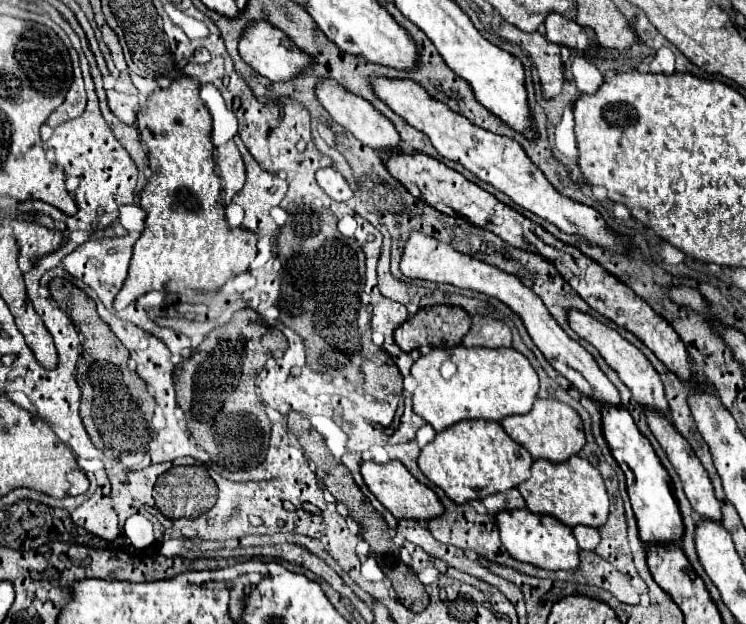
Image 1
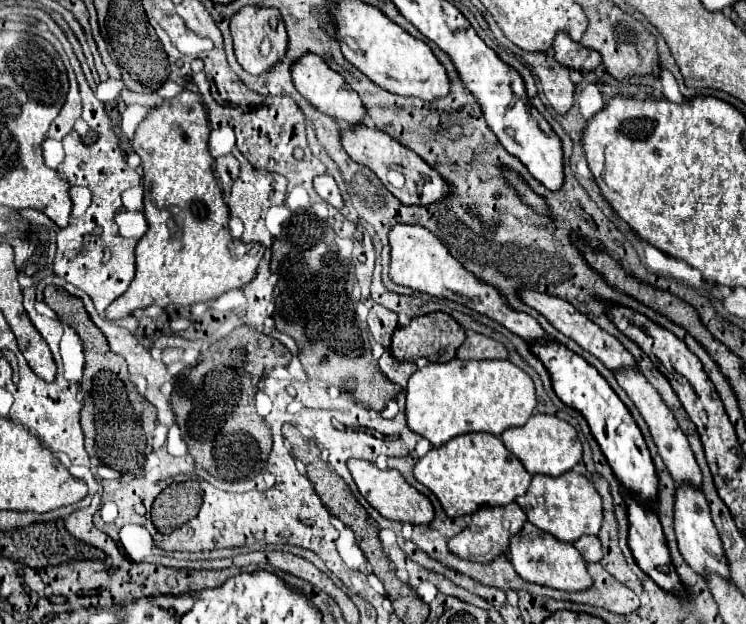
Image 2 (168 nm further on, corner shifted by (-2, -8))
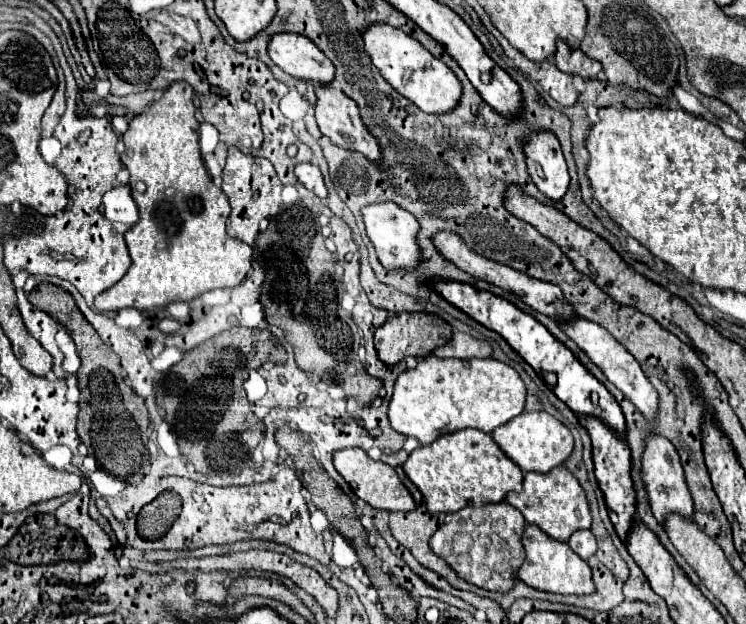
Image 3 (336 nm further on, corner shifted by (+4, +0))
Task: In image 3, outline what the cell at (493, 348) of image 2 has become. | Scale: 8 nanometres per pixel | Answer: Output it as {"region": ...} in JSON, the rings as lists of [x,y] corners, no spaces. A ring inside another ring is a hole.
{"region":[[[455,332],[453,338],[445,346],[435,348],[433,356],[437,358],[489,358],[491,346],[485,340],[477,340],[469,334]]]}

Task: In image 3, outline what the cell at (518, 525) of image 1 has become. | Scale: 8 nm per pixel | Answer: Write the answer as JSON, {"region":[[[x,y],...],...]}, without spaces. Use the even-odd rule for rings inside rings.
{"region":[[[527,526],[523,532],[523,546],[527,550],[525,562],[519,568],[519,580],[531,588],[551,594],[593,594],[595,584],[591,580],[591,568],[585,560],[581,560],[565,542],[557,542],[549,538],[537,526]]]}

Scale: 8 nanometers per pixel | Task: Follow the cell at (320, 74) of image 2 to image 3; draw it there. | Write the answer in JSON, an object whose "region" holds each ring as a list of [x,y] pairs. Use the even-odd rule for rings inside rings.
{"region":[[[277,32],[269,40],[269,58],[287,74],[299,78],[299,80],[311,80],[311,84],[331,84],[335,76],[335,66],[331,60],[303,34],[293,32]]]}

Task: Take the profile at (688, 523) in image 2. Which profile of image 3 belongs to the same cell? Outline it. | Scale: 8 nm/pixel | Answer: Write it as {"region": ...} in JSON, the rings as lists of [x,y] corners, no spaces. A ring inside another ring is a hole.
{"region":[[[651,432],[645,436],[645,448],[643,448],[643,458],[641,458],[641,480],[647,490],[647,498],[649,498],[653,516],[657,518],[659,524],[663,524],[665,516],[671,512],[679,512],[685,518],[693,518],[693,500],[691,500],[689,488],[685,484],[685,476],[683,476],[683,468],[681,468],[677,450],[661,434]]]}

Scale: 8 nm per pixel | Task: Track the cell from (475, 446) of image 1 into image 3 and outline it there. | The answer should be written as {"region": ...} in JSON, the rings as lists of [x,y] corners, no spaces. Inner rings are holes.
{"region":[[[469,428],[415,448],[403,464],[403,470],[423,494],[429,512],[457,512],[465,506],[501,502],[507,492],[519,492],[523,484],[521,468],[501,452],[495,440],[481,430]]]}

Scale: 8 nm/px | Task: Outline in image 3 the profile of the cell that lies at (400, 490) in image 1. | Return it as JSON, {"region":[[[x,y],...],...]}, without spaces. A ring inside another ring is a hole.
{"region":[[[361,448],[337,450],[337,452],[333,452],[333,466],[343,476],[343,480],[351,486],[355,496],[365,500],[369,506],[373,506],[377,510],[389,510],[389,512],[411,512],[415,508],[415,502],[413,502],[409,490],[401,484],[397,472],[383,462],[371,460],[365,450],[361,450]],[[401,508],[409,508],[409,510],[401,510]]]}

